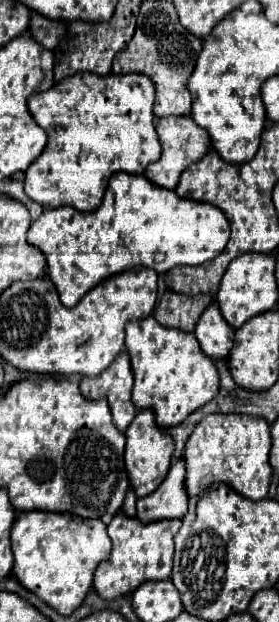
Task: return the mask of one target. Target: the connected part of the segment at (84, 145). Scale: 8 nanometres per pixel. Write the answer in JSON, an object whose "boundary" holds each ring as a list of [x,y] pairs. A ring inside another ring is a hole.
{"boundary":[[[78,72],[74,76],[56,82],[50,90],[32,94],[28,98],[28,110],[40,128],[48,134],[44,152],[28,166],[24,192],[44,206],[74,206],[82,212],[92,212],[100,206],[108,180],[114,172],[144,174],[150,162],[158,160],[160,144],[154,126],[154,84],[144,74],[108,74],[98,76],[92,72]]]}

